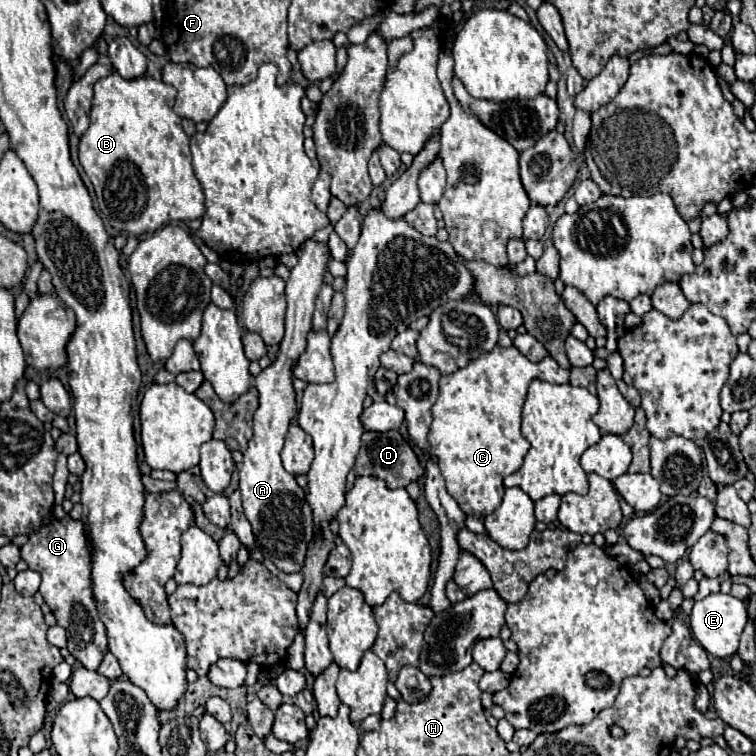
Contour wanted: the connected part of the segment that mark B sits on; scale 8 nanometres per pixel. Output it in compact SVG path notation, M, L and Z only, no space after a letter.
M112 72L94 84L94 100L90 110L90 126L80 138L80 164L94 184L98 206L108 216L112 228L142 236L156 232L172 220L194 220L204 214L204 192L192 170L192 154L188 136L180 126L180 116L174 112L176 88L158 82L150 76L124 80Z

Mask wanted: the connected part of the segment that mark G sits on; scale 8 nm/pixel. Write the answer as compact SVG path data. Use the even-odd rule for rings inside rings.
M70 516L60 520L52 518L46 526L40 526L28 536L28 542L22 546L22 560L30 570L42 576L40 594L56 616L58 626L66 628L70 654L88 670L96 670L104 658L104 652L108 650L108 642L106 626L102 624L94 604L90 584L90 542L84 522L72 520Z

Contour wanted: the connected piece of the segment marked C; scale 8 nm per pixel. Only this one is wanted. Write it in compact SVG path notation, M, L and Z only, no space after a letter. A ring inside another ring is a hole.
M496 346L490 354L472 360L466 368L440 378L440 394L432 408L434 422L428 436L430 452L438 458L450 496L468 516L482 518L494 512L502 502L502 480L522 466L530 442L520 434L520 414L528 384L534 378L566 384L570 370L560 368L550 356L534 364L514 346Z

